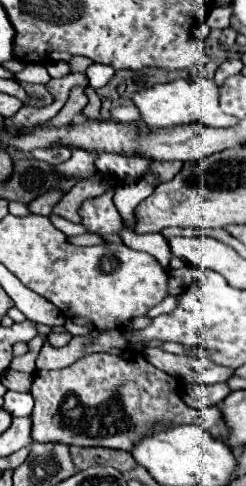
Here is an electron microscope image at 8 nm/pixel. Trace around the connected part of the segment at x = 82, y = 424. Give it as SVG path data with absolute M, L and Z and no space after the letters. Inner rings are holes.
M124 350L120 354L86 354L68 368L62 370L36 370L32 390L34 396L34 412L32 412L32 438L38 442L64 442L68 446L104 446L104 448L120 448L132 450L132 446L152 436L168 426L176 424L196 424L206 430L212 438L226 442L228 440L228 426L218 406L208 406L206 410L196 410L188 406L180 396L182 382L156 366L152 366L142 352L138 350Z

